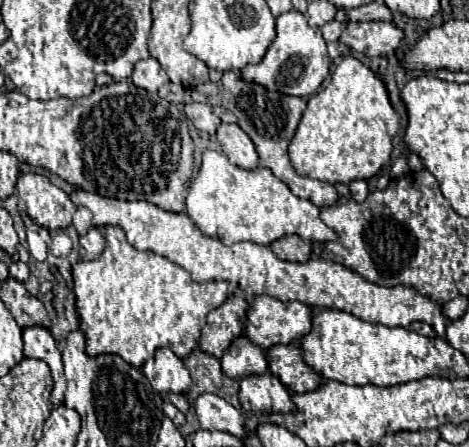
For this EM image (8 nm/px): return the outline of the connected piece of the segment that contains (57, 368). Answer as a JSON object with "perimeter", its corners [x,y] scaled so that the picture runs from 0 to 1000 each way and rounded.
{"perimeter":[[[68,729],[51,738],[51,792],[64,801],[94,805],[107,819],[107,837],[115,850],[115,868],[107,881],[107,904],[128,908],[136,895],[141,846],[132,828],[132,792],[111,756],[111,747],[90,729]]]}

